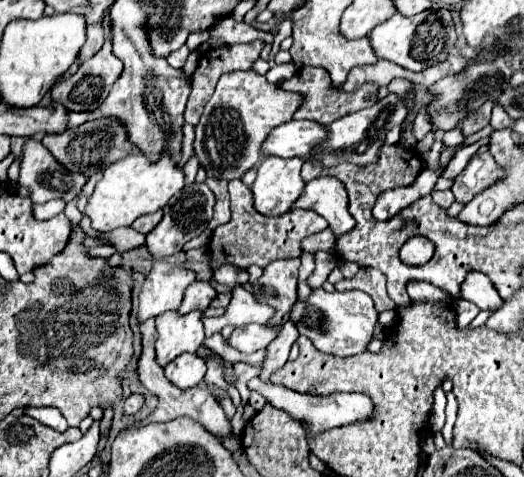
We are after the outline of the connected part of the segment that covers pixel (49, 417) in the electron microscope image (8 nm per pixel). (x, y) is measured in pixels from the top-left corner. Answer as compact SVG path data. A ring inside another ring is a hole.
M44 406L44 408L26 408L26 412L28 412L32 418L36 418L36 420L40 420L40 422L44 422L44 424L56 428L56 430L68 428L68 422L62 418L60 410L52 408L52 406Z

